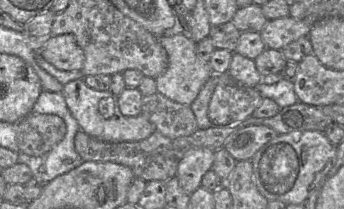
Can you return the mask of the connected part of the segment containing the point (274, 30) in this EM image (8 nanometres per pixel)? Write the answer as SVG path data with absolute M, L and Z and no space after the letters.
M291 16L270 19L260 31L260 35L266 48L281 50L287 44L308 36L312 24Z

